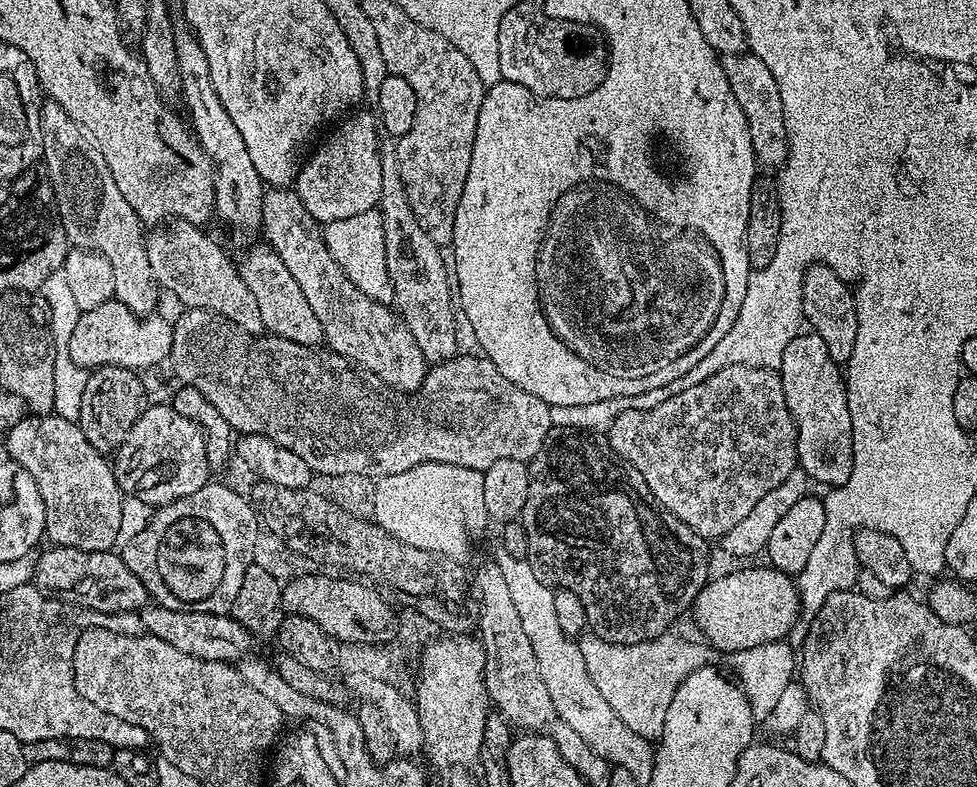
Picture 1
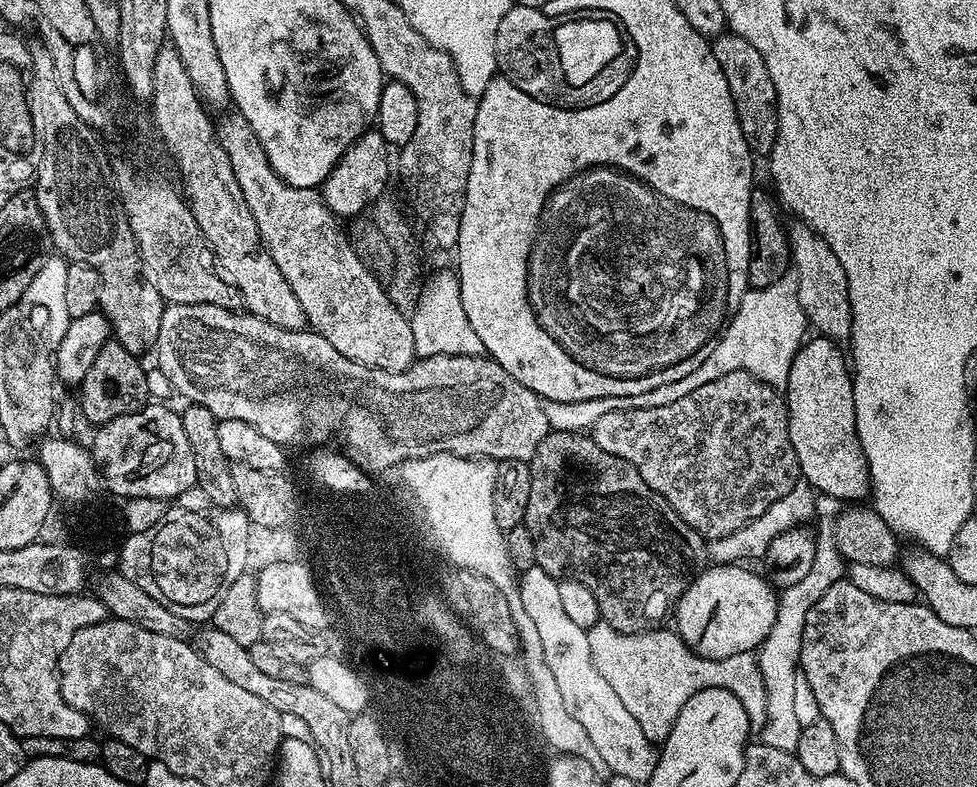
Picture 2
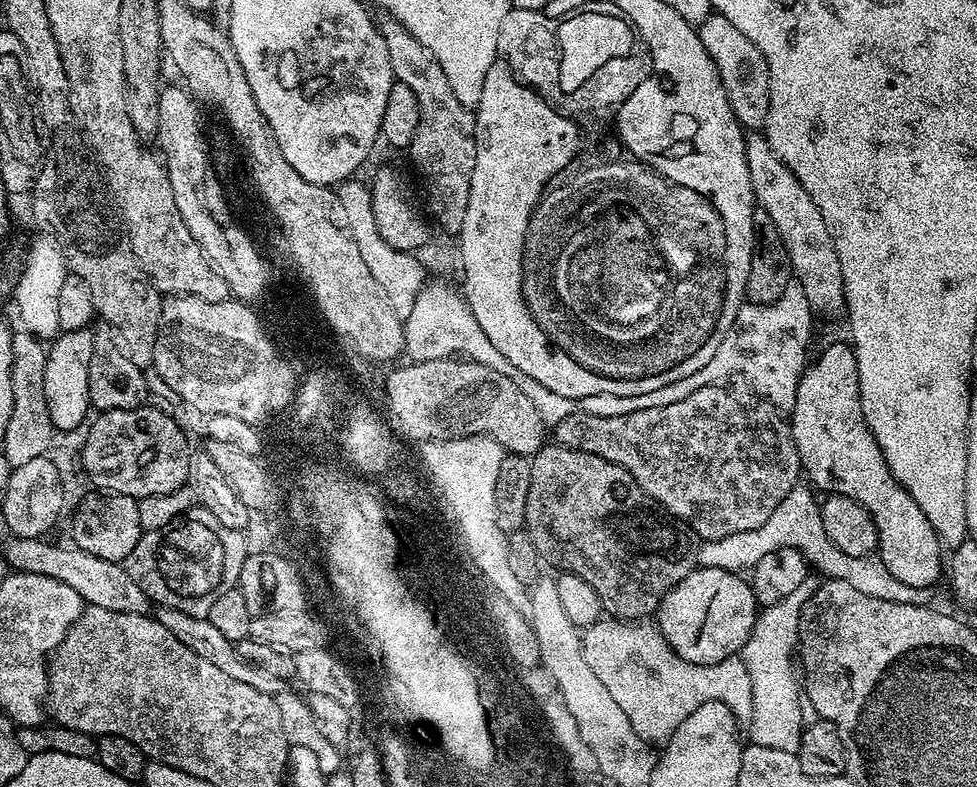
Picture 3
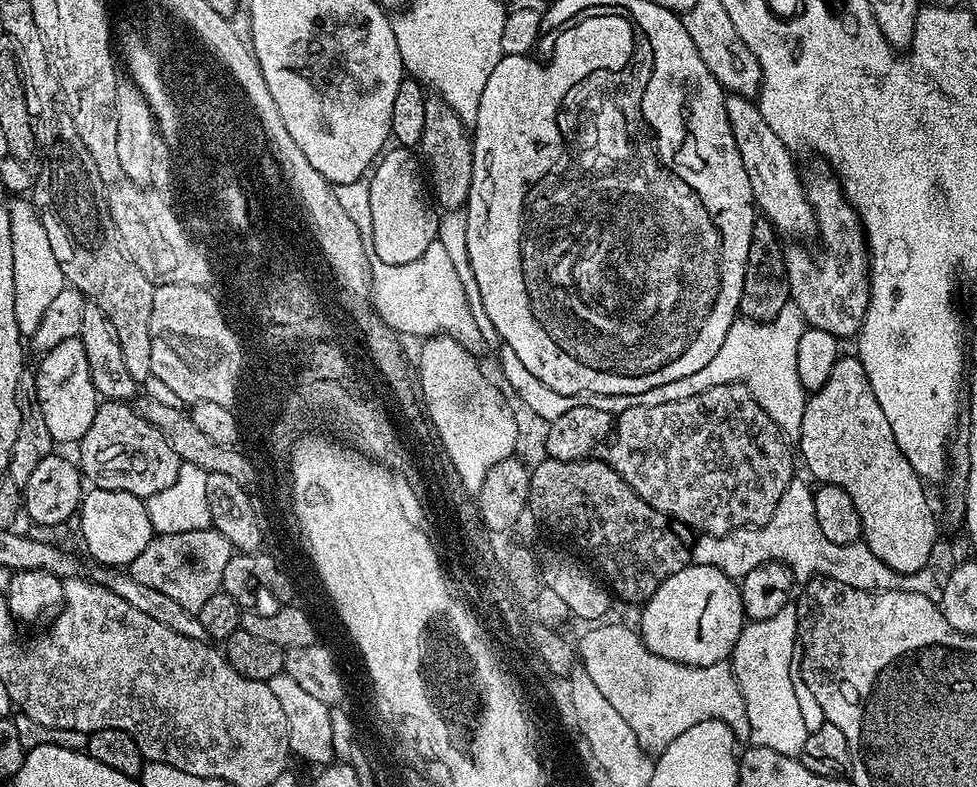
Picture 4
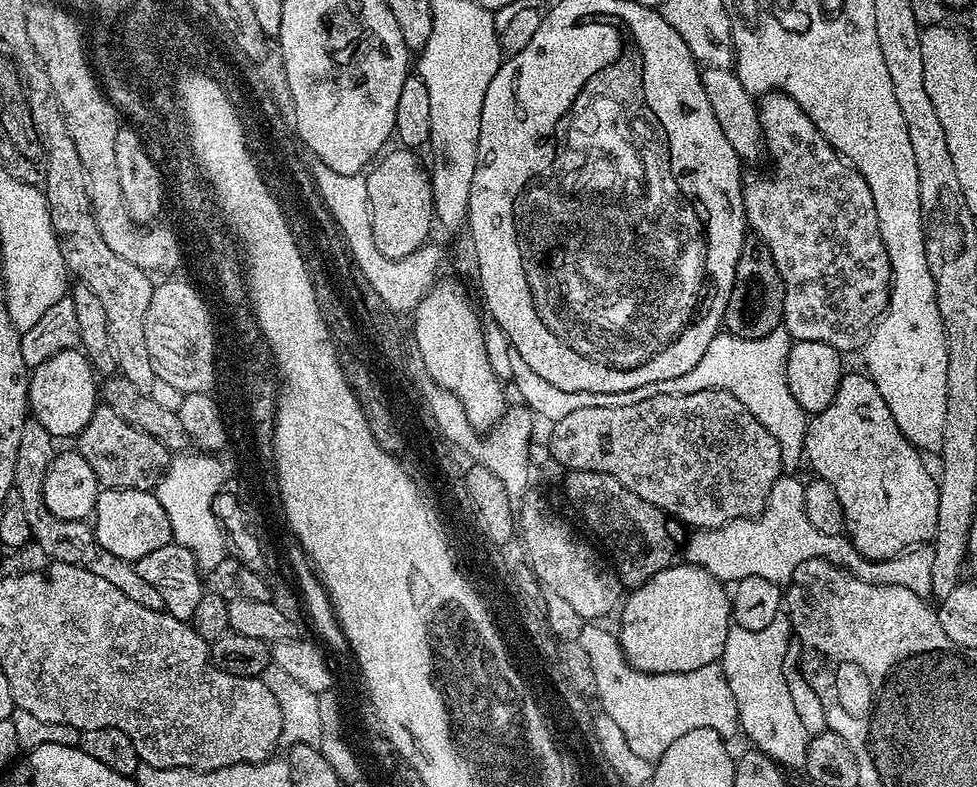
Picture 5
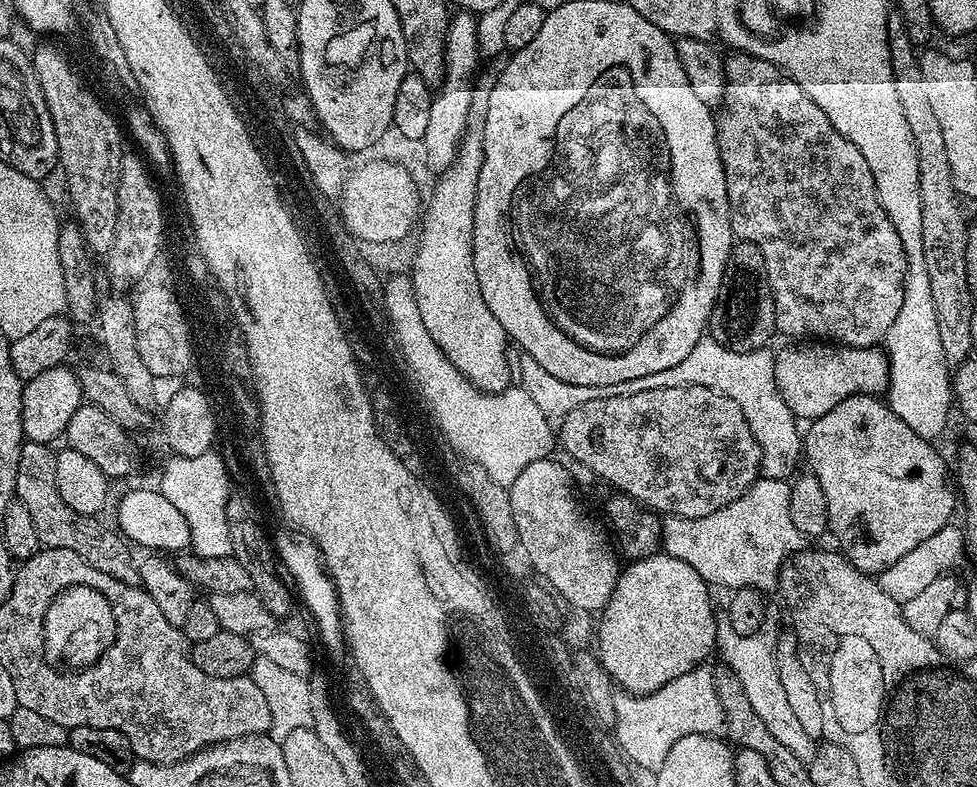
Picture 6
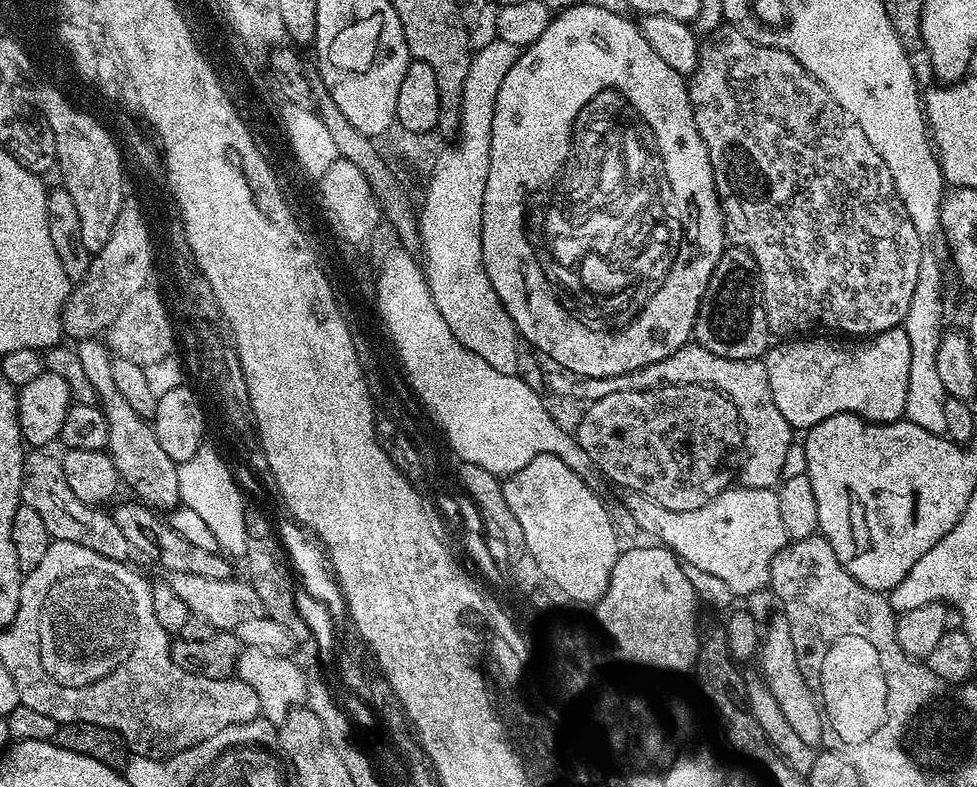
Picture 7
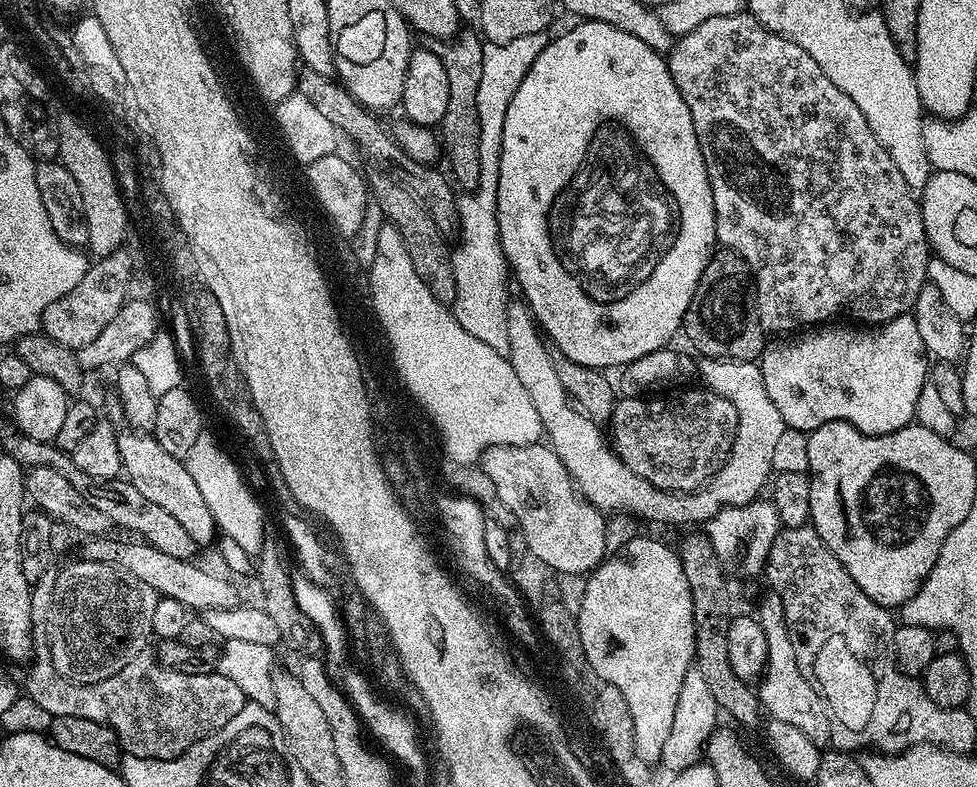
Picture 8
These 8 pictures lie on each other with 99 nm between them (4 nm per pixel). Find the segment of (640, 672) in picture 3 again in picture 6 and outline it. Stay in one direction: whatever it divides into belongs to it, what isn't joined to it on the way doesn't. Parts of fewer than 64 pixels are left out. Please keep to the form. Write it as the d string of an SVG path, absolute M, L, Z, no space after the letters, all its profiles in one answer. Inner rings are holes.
M697 666L686 674L666 682L653 692L644 696L635 694L613 695L610 711L615 716L615 735L622 741L623 751L636 764L658 766L664 755L686 734L715 736L724 732L722 702L718 702L718 690L714 690L714 672L708 666Z

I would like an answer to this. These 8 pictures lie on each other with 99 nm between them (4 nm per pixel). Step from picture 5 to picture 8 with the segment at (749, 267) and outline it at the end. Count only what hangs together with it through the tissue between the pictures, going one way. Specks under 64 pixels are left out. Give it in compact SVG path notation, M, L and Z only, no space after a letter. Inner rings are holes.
M721 247L706 266L694 298L684 315L685 336L704 358L714 360L759 361L764 352L766 333L756 309L756 285L748 264L736 252Z

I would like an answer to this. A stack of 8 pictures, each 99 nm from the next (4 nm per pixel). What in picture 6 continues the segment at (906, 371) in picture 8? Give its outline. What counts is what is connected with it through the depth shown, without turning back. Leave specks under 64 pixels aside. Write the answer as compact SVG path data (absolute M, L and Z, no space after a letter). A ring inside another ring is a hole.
M792 342L789 348L775 353L774 382L778 386L778 394L782 394L782 402L790 406L797 421L811 422L822 414L834 410L838 402L851 396L880 396L888 390L888 358L879 347L849 348L835 342L804 342L799 348L799 343Z

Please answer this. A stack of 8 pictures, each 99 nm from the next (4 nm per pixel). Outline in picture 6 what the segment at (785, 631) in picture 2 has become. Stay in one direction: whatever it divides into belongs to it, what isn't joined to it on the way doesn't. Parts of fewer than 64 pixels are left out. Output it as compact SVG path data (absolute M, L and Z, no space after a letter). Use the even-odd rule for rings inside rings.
M779 607L767 609L764 621L760 629L754 634L738 634L730 626L727 618L720 618L716 621L716 648L718 656L730 671L738 678L742 690L746 692L746 698L750 706L754 706L754 714L766 722L766 730L790 750L803 764L808 765L814 758L814 750L817 741L810 734L806 734L806 729L798 723L798 717L794 715L794 710L790 710L790 702L786 699L786 690L782 690L782 678L778 678L778 657L776 654L776 643L782 631L780 625Z

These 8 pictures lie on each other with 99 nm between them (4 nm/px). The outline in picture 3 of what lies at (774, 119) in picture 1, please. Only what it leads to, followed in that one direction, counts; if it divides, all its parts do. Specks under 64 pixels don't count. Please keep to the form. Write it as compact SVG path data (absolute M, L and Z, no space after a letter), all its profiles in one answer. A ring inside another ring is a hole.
M718 14L708 16L706 22L698 25L698 31L702 46L706 46L706 54L710 54L722 78L730 110L734 110L740 127L745 130L763 129L766 114L770 114L770 74L762 50L758 50L758 46L744 37L727 18Z

